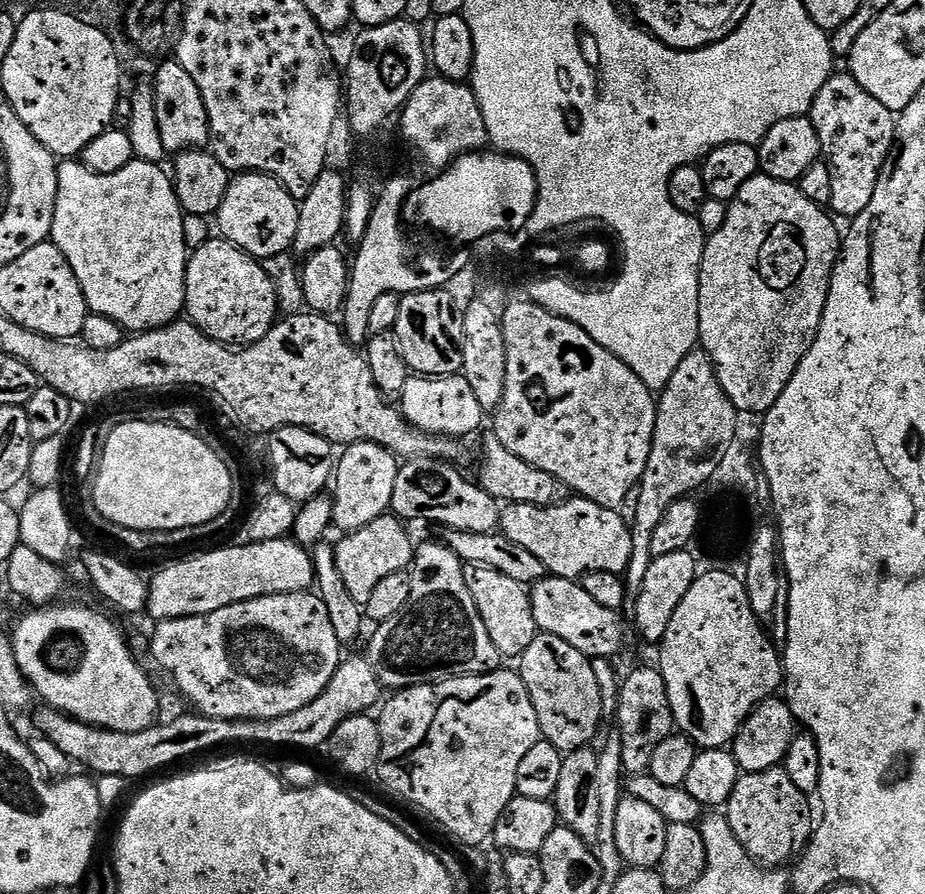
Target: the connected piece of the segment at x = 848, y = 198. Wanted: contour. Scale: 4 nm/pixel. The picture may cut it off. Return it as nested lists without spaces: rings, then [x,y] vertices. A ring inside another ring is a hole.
[[[851,74],[843,75],[832,75],[826,86],[818,90],[810,119],[814,130],[818,130],[823,163],[830,170],[831,211],[837,217],[855,218],[870,206],[870,198],[874,198],[874,186],[878,186],[880,171],[896,143],[898,120],[878,98],[866,94]]]

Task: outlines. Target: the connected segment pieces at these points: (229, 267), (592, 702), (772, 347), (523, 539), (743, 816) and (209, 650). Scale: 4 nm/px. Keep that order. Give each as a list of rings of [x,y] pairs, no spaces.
[[[209,238],[189,255],[186,282],[184,283],[184,312],[187,319],[200,331],[229,346],[250,346],[272,329],[278,319],[275,282],[267,276],[261,261],[243,252],[238,246],[223,238]]]
[[[538,634],[534,642],[526,646],[518,664],[530,702],[534,702],[534,710],[538,710],[541,737],[550,741],[561,754],[589,747],[604,716],[604,696],[600,693],[600,680],[592,669],[593,661],[574,650],[570,642],[562,642],[562,638]]]
[[[763,174],[750,178],[736,197],[727,201],[727,206],[722,230],[707,237],[702,254],[698,344],[711,358],[718,382],[737,413],[763,414],[782,398],[782,390],[786,390],[794,370],[798,370],[818,334],[832,271],[842,247],[842,232],[836,229],[837,221],[821,205],[810,202],[799,186]]]
[[[565,498],[549,508],[529,504],[510,504],[503,509],[499,531],[510,542],[530,550],[544,564],[545,573],[561,576],[567,580],[579,581],[587,572],[609,572],[620,576],[628,568],[632,557],[632,530],[629,521],[624,520],[615,508],[598,506],[583,498]]]
[[[783,767],[745,772],[734,786],[734,794],[730,794],[726,819],[730,830],[734,830],[734,838],[742,842],[746,854],[750,854],[750,858],[765,869],[776,870],[784,866],[788,859],[791,861],[797,854],[803,853],[814,835],[814,819],[812,820],[812,808],[808,805],[808,800],[806,793],[798,790],[794,782],[790,782],[790,774],[786,774]]]
[[[311,591],[291,592],[290,594],[278,594],[277,596],[259,596],[246,602],[238,602],[234,606],[222,606],[222,610],[214,610],[210,614],[201,616],[187,616],[186,618],[174,618],[162,620],[155,625],[152,632],[152,656],[156,664],[176,683],[176,688],[193,704],[195,711],[201,716],[210,718],[222,718],[223,720],[269,720],[270,718],[282,718],[282,714],[290,714],[294,710],[302,710],[302,706],[310,706],[322,690],[334,678],[342,663],[342,645],[334,634],[333,623],[330,622],[329,611],[320,595]]]

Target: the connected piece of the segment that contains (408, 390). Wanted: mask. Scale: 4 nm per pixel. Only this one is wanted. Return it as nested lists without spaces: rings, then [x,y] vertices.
[[[409,375],[406,386],[402,386],[402,394],[398,397],[398,407],[404,415],[404,420],[412,428],[424,432],[427,436],[447,436],[449,438],[465,438],[471,432],[480,428],[480,423],[486,420],[486,414],[482,406],[478,406],[478,397],[474,395],[474,389],[470,382],[466,382],[464,375],[458,376],[418,376]]]

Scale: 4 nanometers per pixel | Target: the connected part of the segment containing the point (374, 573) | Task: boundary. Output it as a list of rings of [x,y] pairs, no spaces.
[[[385,514],[374,518],[370,526],[357,532],[349,532],[339,537],[335,545],[338,573],[346,584],[351,598],[357,604],[366,606],[370,602],[370,594],[390,574],[407,572],[411,569],[414,559],[414,543],[407,532],[405,521],[395,514]]]

